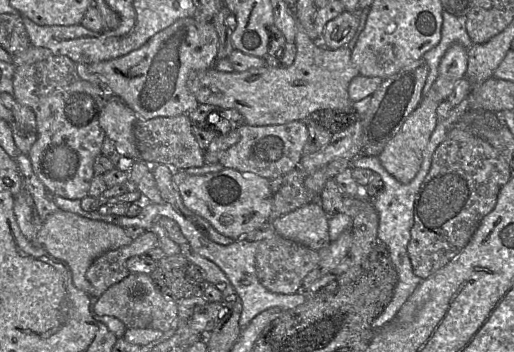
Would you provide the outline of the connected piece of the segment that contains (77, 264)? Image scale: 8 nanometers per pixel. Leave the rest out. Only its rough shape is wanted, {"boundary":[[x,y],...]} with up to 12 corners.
{"boundary":[[59,209],[35,245],[65,262],[91,296],[93,261],[132,241],[120,226]]}

